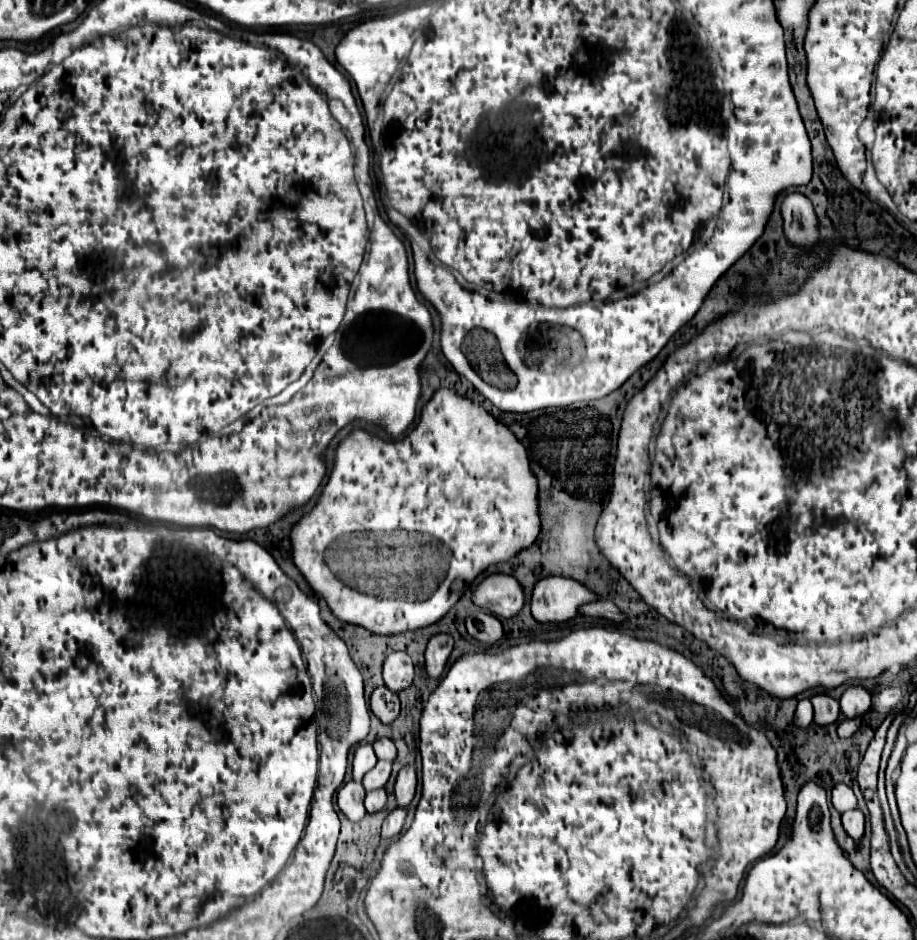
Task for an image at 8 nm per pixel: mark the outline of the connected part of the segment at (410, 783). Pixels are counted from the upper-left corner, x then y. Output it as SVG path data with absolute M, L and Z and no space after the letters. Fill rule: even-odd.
M403 766L399 776L397 776L397 782L395 782L395 798L397 798L397 804L401 808L407 808L409 802L413 800L415 784L417 784L415 768L413 766Z

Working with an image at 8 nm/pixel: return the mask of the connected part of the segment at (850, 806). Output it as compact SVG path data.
M835 784L833 788L833 798L831 798L835 810L839 814L847 812L847 810L855 810L857 808L857 800L855 800L855 794L853 790L847 786L847 784Z

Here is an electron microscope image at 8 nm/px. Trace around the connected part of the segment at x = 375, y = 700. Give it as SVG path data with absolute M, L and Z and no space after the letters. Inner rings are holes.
M385 686L373 690L371 700L369 700L369 706L371 706L371 712L383 724L391 724L399 716L399 698L397 698L395 692L391 692Z

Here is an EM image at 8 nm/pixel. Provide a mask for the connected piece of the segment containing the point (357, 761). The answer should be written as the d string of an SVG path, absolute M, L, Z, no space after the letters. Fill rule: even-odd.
M361 744L357 750L355 750L355 756L353 756L353 780L355 782L361 782L361 778L377 764L377 756L373 752L373 746L371 744Z

